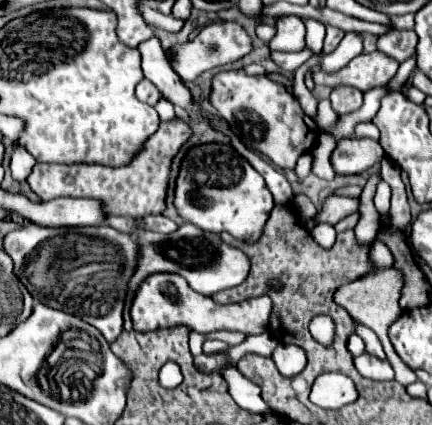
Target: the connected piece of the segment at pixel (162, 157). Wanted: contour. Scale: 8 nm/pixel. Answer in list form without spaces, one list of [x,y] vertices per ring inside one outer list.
[[[180,118],[160,124],[160,130],[146,142],[146,148],[122,168],[102,164],[36,164],[28,176],[30,188],[40,200],[54,200],[58,196],[98,198],[104,202],[110,216],[148,216],[166,210],[166,190],[170,178],[170,164],[178,150],[192,138],[192,128]]]

